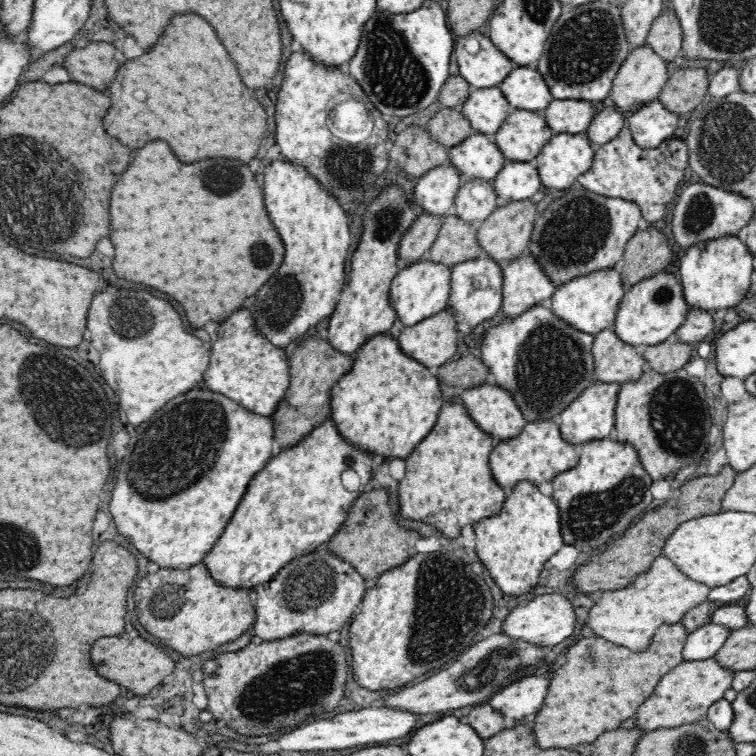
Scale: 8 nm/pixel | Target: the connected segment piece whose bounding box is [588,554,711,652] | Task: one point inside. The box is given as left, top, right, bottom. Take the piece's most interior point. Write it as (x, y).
(629, 616)

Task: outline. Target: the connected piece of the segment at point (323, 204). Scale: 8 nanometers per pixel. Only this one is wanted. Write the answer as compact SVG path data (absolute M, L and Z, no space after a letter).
M280 158L272 162L274 164L270 164L264 172L264 204L274 228L282 236L282 242L286 246L286 256L282 268L256 292L252 304L252 316L256 332L266 340L270 340L274 346L285 349L290 342L307 336L309 328L318 326L334 312L346 284L344 279L348 246L350 246L350 226L342 206L336 202L337 198L332 198L327 188L324 188L307 168L288 160L284 162Z

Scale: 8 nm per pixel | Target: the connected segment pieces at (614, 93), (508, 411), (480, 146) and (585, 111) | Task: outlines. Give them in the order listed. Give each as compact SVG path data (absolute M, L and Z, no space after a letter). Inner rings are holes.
M640 44L636 48L631 48L629 56L624 60L620 71L614 77L609 95L615 106L622 113L629 115L636 112L644 104L659 98L659 93L662 92L668 79L668 68L664 60L654 53L649 44Z
M490 380L458 392L457 398L476 426L491 435L496 443L518 436L527 423L511 393Z
M475 132L462 143L451 147L448 158L467 180L481 178L493 181L506 161L492 137Z
M552 100L544 110L552 135L584 133L597 113L587 100Z

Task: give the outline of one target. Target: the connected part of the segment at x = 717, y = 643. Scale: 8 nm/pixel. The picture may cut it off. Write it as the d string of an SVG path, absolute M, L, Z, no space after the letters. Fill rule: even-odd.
M706 623L688 634L684 642L682 657L685 661L706 660L714 657L730 636L731 631L724 625Z

